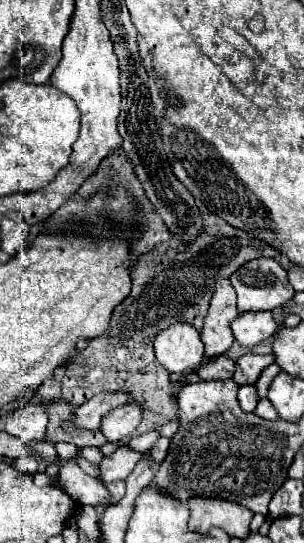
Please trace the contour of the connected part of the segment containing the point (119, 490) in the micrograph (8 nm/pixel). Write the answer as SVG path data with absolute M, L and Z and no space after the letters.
M114 480L114 482L110 482L106 488L108 488L108 492L112 494L112 502L110 502L110 504L118 504L118 502L122 500L122 496L126 494L126 484L124 484L124 480Z

